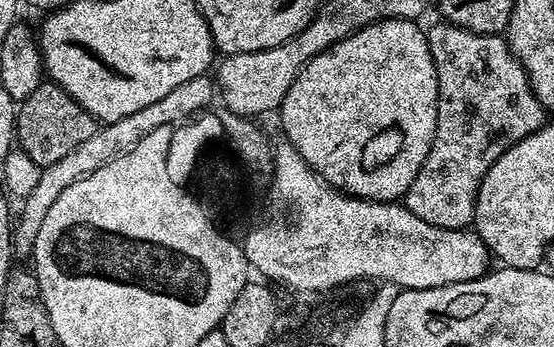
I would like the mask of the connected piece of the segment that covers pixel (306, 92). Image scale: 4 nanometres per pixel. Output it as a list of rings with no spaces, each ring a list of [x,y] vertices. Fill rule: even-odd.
[[[379,19],[376,23],[371,23],[367,27],[363,27],[358,31],[356,35],[350,35],[345,37],[341,41],[334,43],[329,49],[325,49],[321,53],[317,53],[317,57],[313,57],[305,65],[305,69],[301,69],[301,73],[297,73],[297,81],[293,81],[293,85],[289,85],[289,93],[285,93],[283,98],[283,104],[279,106],[277,112],[277,118],[279,123],[283,126],[286,142],[293,145],[293,149],[297,149],[297,153],[301,153],[301,157],[305,157],[305,161],[309,164],[315,172],[322,177],[327,184],[331,187],[336,187],[338,191],[344,191],[347,195],[355,195],[359,199],[372,199],[378,203],[390,203],[392,201],[399,201],[406,196],[409,185],[413,185],[413,177],[417,177],[417,173],[421,169],[421,165],[425,161],[425,157],[429,157],[429,149],[431,148],[431,142],[435,136],[435,126],[437,125],[437,101],[439,100],[439,86],[437,85],[437,69],[433,65],[433,57],[429,53],[429,45],[427,44],[427,36],[424,28],[418,22],[410,19]]]

